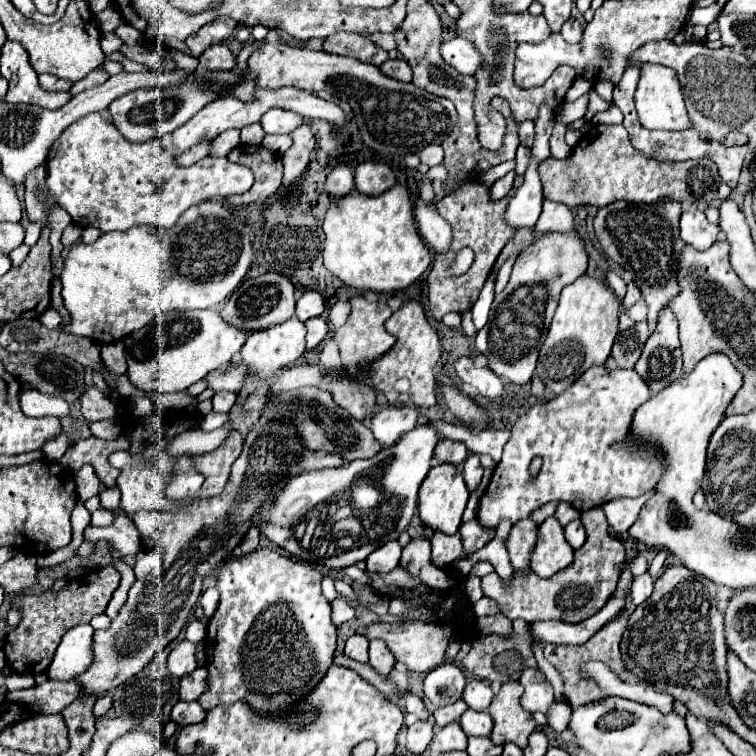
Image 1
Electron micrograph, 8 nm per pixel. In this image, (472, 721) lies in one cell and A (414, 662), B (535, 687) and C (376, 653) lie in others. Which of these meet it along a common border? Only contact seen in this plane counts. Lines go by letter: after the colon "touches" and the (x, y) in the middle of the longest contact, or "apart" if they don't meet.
A: apart
B: apart
C: apart

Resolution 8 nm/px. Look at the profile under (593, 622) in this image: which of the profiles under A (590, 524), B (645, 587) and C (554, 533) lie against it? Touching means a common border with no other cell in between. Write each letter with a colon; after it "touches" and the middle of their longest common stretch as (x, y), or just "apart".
A: touches (571, 622)
B: touches (629, 586)
C: apart

